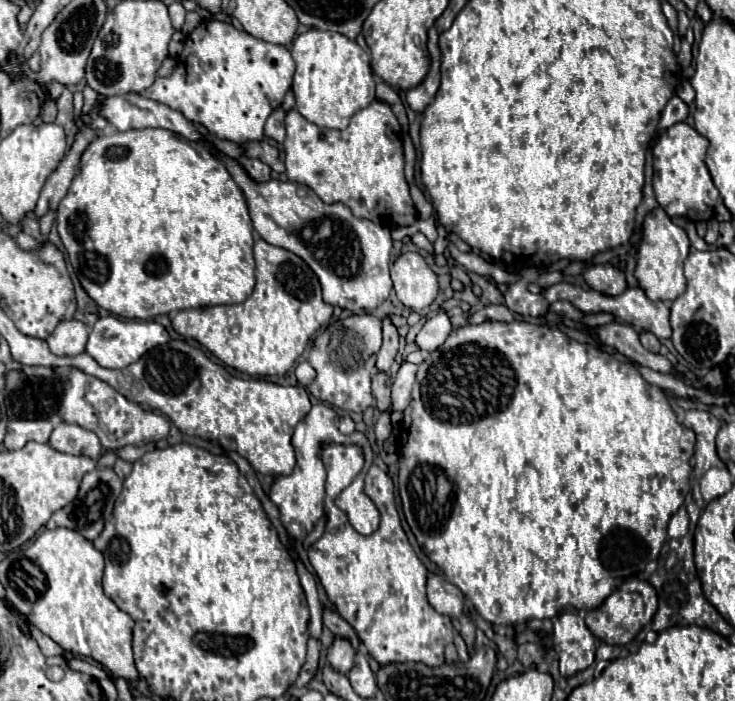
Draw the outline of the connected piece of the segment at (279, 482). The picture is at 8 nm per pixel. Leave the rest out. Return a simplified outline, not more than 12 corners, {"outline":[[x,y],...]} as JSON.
{"outline":[[322,402],[292,434],[296,466],[276,476],[270,500],[286,532],[304,540],[324,514],[324,444],[356,444],[366,436],[340,434]]}

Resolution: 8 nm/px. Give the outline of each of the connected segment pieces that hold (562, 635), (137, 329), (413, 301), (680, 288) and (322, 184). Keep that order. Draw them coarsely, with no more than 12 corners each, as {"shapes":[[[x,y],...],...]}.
{"shapes":[[[576,612],[556,618],[562,676],[594,664],[596,638]],[[100,318],[86,352],[126,368],[170,340],[158,322]],[[418,252],[400,254],[390,272],[404,306],[436,300],[436,274]],[[662,208],[644,220],[638,286],[650,300],[686,290],[690,240]],[[370,102],[346,130],[290,110],[284,164],[326,204],[418,220],[400,124]]]}

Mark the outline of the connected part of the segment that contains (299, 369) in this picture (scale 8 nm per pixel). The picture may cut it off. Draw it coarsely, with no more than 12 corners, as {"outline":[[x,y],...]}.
{"outline":[[308,362],[296,366],[296,378],[302,386],[310,386],[316,372]]}

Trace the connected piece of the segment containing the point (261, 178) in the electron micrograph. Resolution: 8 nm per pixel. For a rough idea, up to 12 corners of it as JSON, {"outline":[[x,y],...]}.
{"outline":[[240,156],[238,162],[258,182],[272,176],[272,168],[258,158]]}

